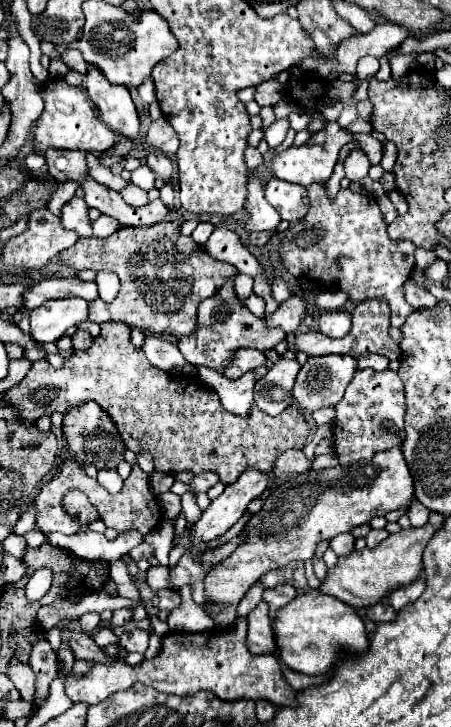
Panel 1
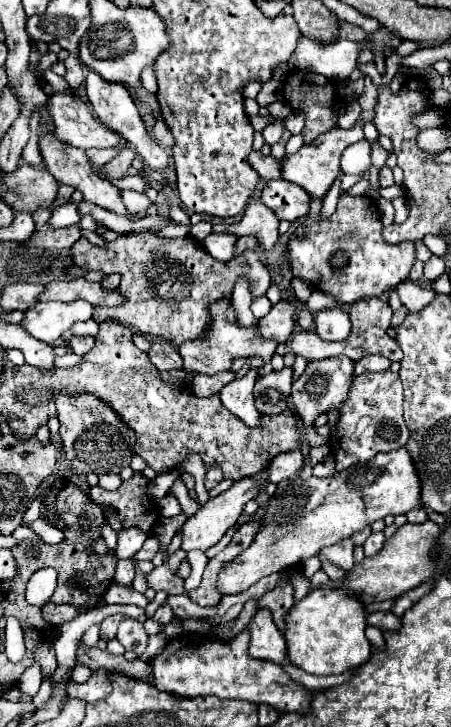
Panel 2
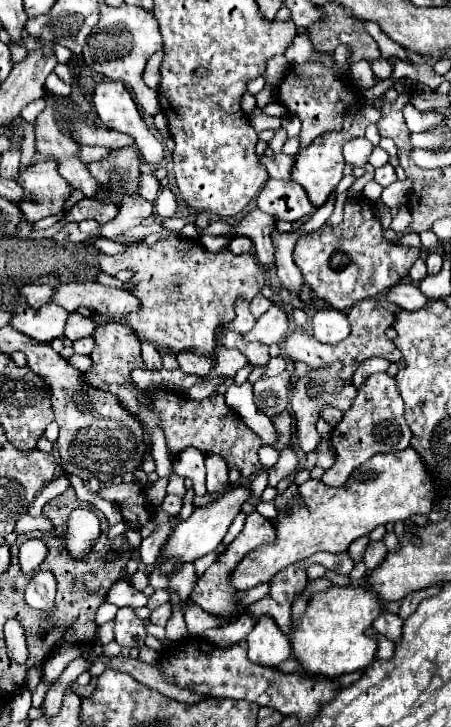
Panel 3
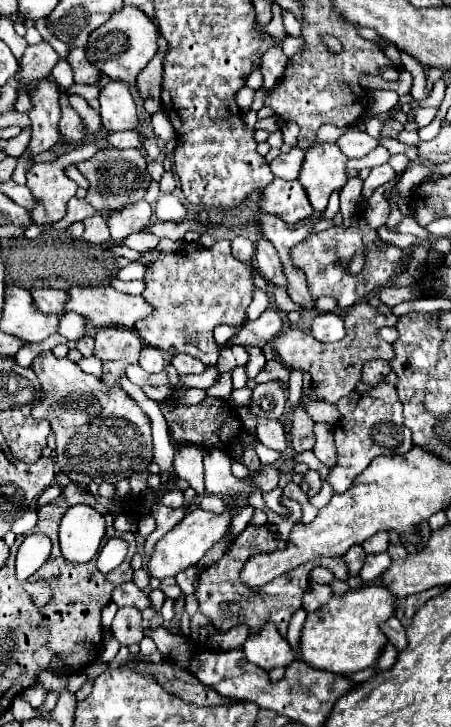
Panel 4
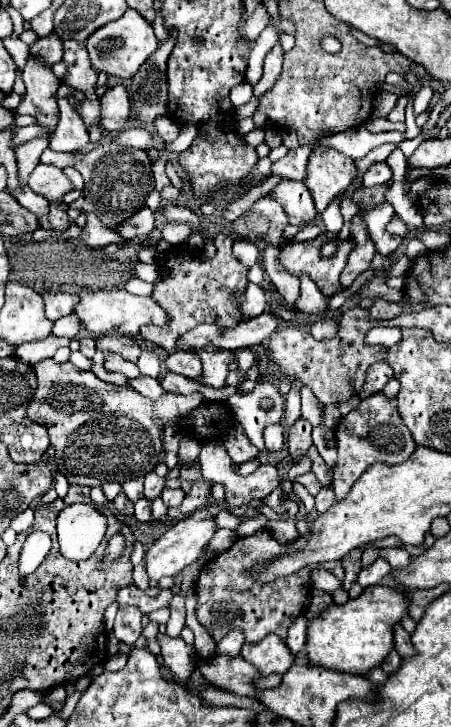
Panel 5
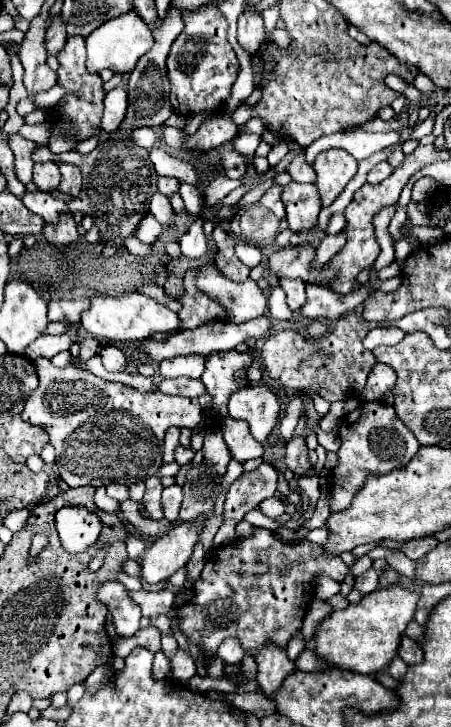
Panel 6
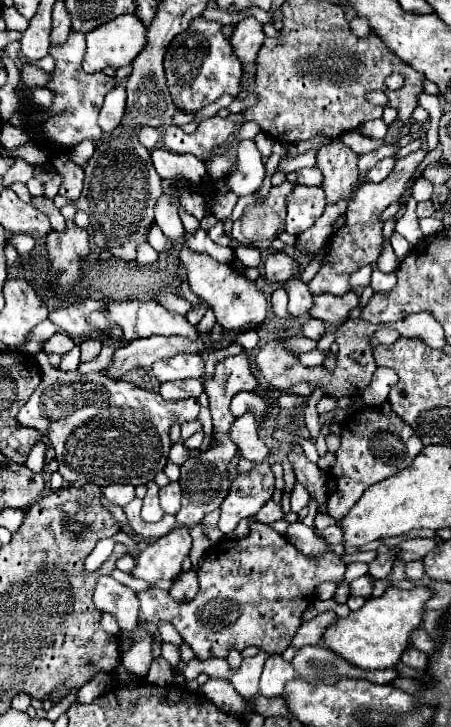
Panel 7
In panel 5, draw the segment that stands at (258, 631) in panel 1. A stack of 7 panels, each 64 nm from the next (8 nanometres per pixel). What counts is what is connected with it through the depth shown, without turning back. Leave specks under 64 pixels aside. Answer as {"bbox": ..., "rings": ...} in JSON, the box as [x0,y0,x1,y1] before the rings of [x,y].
{"bbox":[242,634,294,678],"rings":[[[270,634],[256,644],[244,644],[242,658],[254,664],[262,678],[270,674],[282,676],[294,664],[294,656],[290,654],[288,646],[276,634]]]}

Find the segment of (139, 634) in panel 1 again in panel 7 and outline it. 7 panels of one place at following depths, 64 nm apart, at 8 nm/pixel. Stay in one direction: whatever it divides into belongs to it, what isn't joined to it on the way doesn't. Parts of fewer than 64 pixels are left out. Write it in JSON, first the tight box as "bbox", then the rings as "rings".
{"bbox":[94,576,138,630],"rings":[[[100,576],[94,588],[94,604],[98,610],[110,612],[116,616],[122,630],[132,630],[138,624],[138,600],[136,592],[112,576]]]}

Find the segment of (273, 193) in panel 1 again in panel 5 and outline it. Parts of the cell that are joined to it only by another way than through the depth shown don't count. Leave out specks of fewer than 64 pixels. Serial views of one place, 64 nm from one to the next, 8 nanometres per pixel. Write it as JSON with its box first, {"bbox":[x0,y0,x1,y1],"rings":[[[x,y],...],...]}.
{"bbox":[272,180,318,226],"rings":[[[282,180],[272,190],[272,196],[276,196],[276,200],[280,200],[292,226],[304,226],[318,216],[312,194],[308,192],[308,186],[304,182]]]}

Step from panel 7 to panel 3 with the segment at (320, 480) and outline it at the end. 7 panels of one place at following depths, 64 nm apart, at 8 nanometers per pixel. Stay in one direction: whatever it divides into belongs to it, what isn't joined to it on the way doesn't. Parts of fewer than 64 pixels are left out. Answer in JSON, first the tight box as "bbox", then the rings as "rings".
{"bbox":[290,372,356,452],"rings":[[[308,372],[306,378],[300,378],[300,382],[296,384],[296,388],[292,390],[292,398],[290,398],[290,406],[292,406],[292,414],[296,420],[296,438],[298,438],[298,448],[302,452],[312,452],[318,446],[318,432],[316,432],[316,422],[318,422],[318,412],[322,406],[332,404],[343,413],[352,408],[352,402],[356,398],[356,388],[352,384],[348,384],[348,388],[344,388],[342,394],[334,394],[332,392],[332,384],[334,384],[336,372]]]}

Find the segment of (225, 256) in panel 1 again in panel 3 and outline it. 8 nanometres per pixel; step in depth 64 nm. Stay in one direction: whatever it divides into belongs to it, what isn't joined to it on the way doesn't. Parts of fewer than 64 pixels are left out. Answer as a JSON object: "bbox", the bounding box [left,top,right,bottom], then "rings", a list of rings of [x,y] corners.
{"bbox":[200,235,228,250],"rings":[[[202,235],[200,236],[200,244],[208,250],[220,250],[220,248],[228,248],[228,238],[224,236],[214,236],[214,235]]]}

